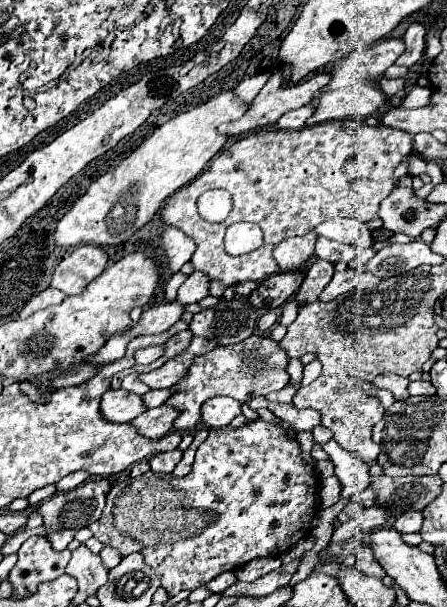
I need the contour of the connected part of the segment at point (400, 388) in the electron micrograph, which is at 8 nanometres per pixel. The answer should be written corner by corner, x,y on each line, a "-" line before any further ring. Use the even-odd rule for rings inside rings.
379,375
373,379
373,385
375,387
383,387
383,389
389,389
393,393
395,399
405,399
409,397
407,393
407,385
409,385
409,379
407,377
399,377
399,375

